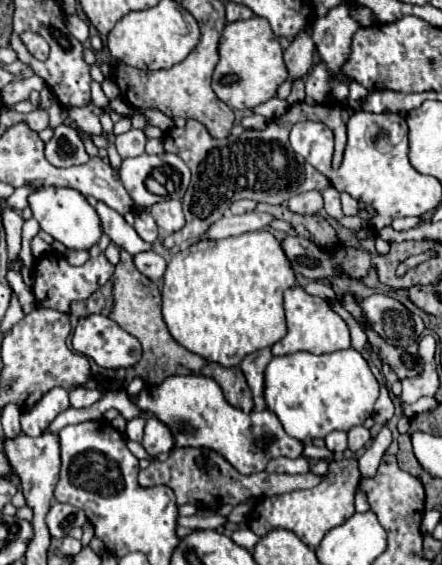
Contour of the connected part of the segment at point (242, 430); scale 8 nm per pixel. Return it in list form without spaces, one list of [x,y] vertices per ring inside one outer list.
[[[188,375],[188,377],[168,377],[160,387],[146,387],[138,393],[138,397],[134,399],[134,405],[140,407],[142,411],[152,413],[154,417],[158,417],[162,423],[166,423],[176,439],[176,447],[208,447],[218,451],[222,457],[226,457],[240,473],[260,473],[266,469],[266,463],[270,459],[276,457],[290,457],[296,459],[302,455],[304,443],[298,439],[292,439],[284,429],[282,423],[278,421],[278,417],[274,413],[270,413],[268,409],[262,411],[262,415],[258,413],[244,413],[236,407],[232,407],[224,395],[220,385],[210,379],[210,377],[200,377],[200,375]]]

